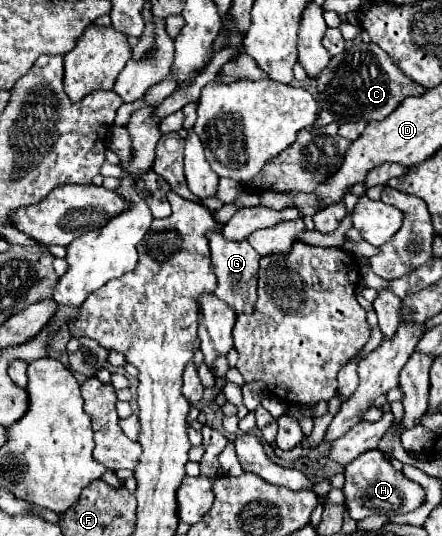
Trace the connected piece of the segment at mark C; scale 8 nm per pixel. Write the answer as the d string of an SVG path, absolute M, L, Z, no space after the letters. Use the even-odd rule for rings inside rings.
M354 41L344 53L332 57L330 65L318 79L320 115L314 125L350 123L350 121L380 121L388 117L406 97L418 97L426 89L406 77L398 65L374 43Z

